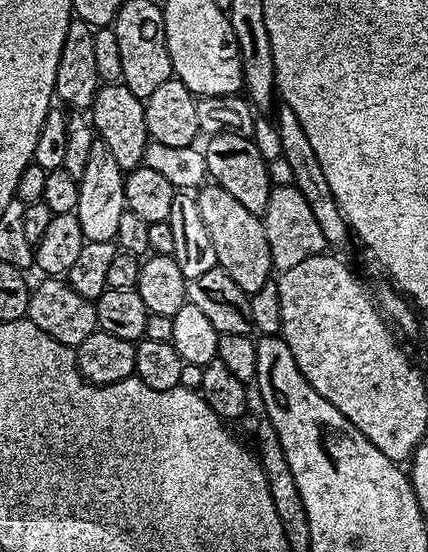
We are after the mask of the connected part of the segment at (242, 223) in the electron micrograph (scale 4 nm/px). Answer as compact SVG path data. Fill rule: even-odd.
M204 185L198 188L195 195L197 209L201 212L201 221L205 221L205 229L209 229L209 237L213 240L213 249L217 249L217 261L247 296L257 293L261 285L272 278L271 254L269 241L265 241L263 220L259 215L249 213L237 197L225 193L225 189L214 185Z

